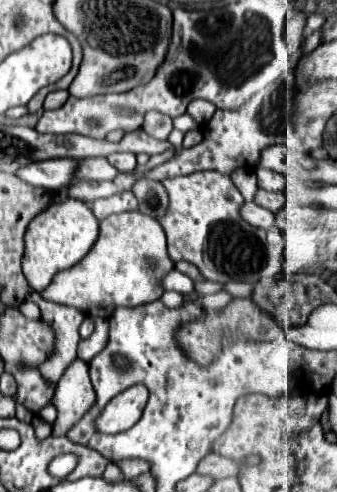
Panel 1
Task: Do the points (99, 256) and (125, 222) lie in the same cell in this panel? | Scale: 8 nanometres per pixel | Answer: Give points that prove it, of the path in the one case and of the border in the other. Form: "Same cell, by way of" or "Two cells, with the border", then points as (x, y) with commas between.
Same cell, by way of (119, 243)

